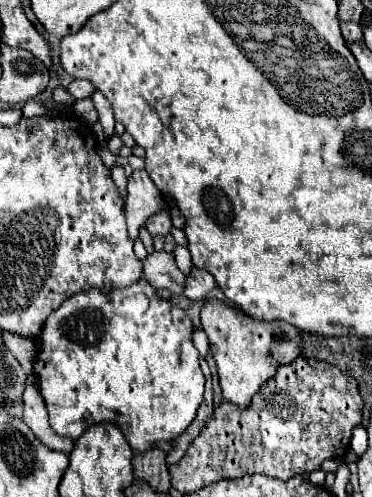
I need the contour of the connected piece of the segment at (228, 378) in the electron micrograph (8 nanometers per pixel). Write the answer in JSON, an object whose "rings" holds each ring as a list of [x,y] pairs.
{"rings":[[[215,297],[201,307],[201,325],[209,337],[211,353],[217,363],[223,397],[239,407],[247,407],[261,385],[273,377],[279,365],[303,355],[303,333],[285,321],[259,321]]]}

